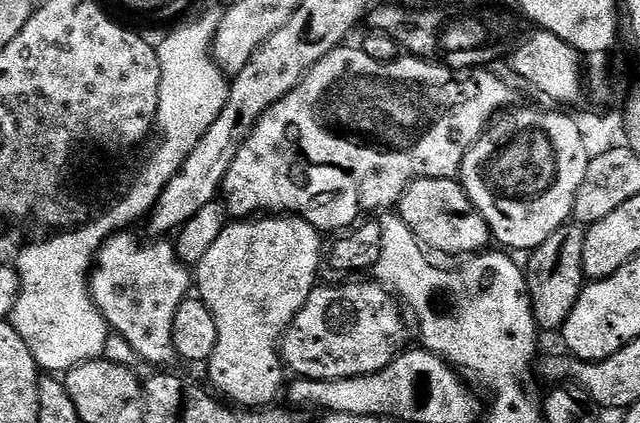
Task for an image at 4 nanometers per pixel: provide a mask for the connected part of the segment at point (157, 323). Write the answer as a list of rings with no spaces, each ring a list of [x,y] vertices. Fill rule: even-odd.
[[[133,231],[116,233],[97,253],[89,275],[89,294],[95,307],[137,357],[153,367],[169,367],[177,352],[173,346],[175,311],[190,296],[195,277],[190,266],[177,257],[177,247],[169,239],[140,241]]]

